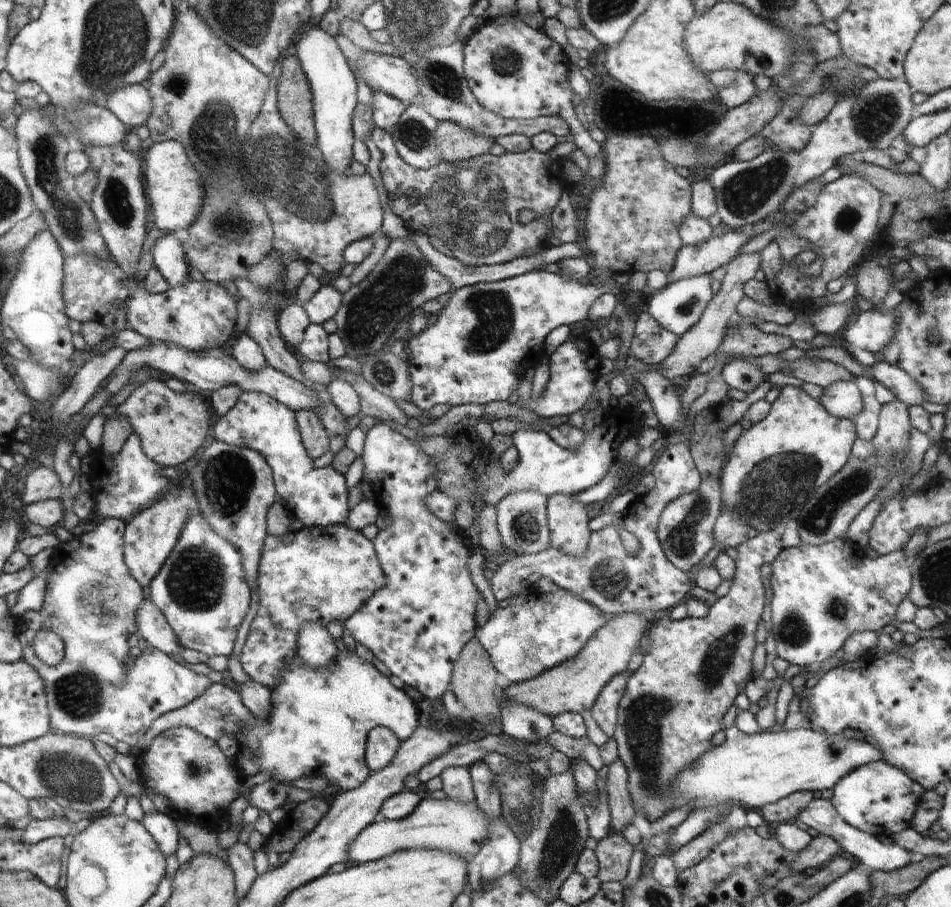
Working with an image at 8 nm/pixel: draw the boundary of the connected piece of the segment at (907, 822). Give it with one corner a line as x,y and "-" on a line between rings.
880,760
850,770
832,789
831,803
842,820
852,828
875,836
879,833
893,836
911,826
923,789
902,770

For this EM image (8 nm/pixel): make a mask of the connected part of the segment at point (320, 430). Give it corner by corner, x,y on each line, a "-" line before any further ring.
298,410
296,413
298,428
301,430
305,448
314,460
328,452
329,434
322,426
314,410

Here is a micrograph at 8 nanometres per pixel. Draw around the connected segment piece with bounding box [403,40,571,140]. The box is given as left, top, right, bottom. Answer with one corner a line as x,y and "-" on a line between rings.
456,40
454,44
436,46
436,48
430,48
427,53
418,56
403,56
403,59
410,64
410,68
414,68
416,82
420,84
412,105
422,106
438,121
454,122
462,128
474,130
480,136
488,136
492,140
496,140
499,136
520,134
533,137
540,135
541,132
553,132
564,137
568,132
571,132
568,122
561,116
539,116
530,120
506,119
482,108
465,77
463,44
463,42

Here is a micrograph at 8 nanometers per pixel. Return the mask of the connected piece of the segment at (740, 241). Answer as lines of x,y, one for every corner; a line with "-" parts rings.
753,227
736,232
726,232
722,236
713,236
700,246
683,245
678,251
676,263
670,270
669,283
709,274
718,267
724,267
736,256
736,252
746,244
754,234

